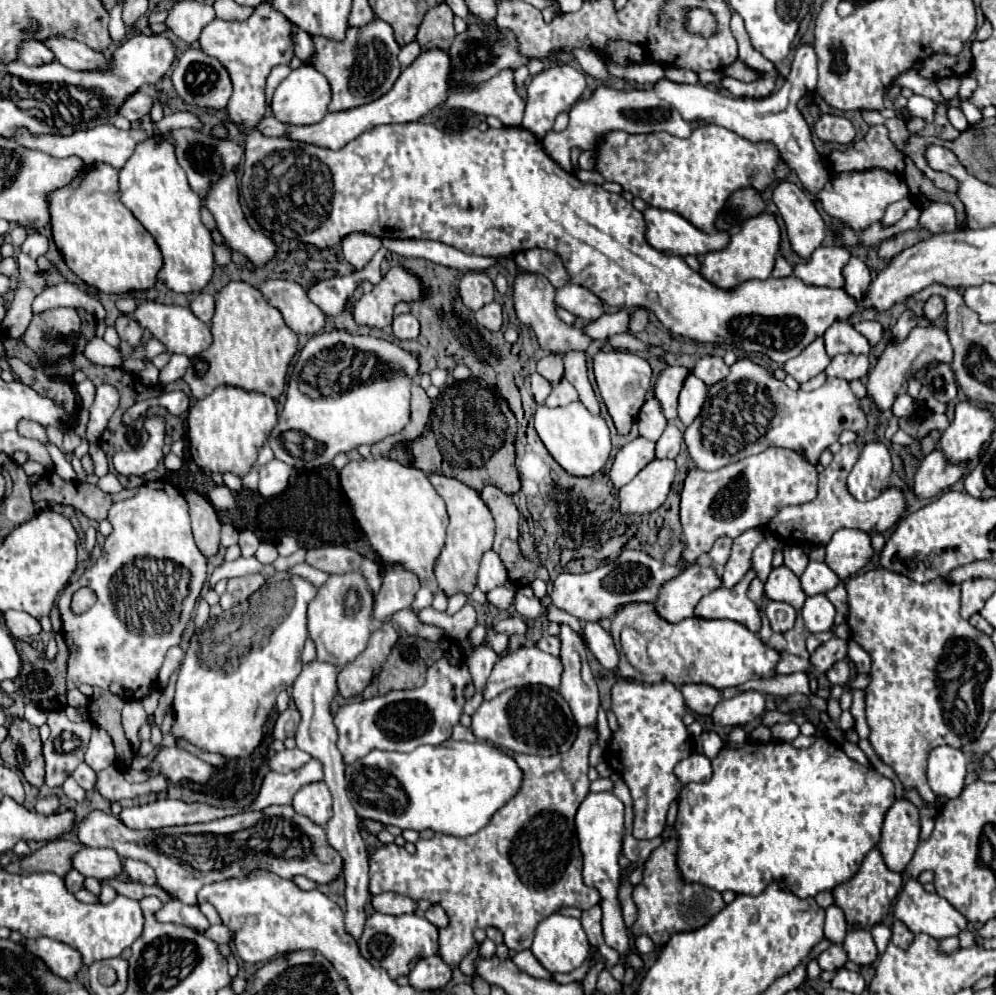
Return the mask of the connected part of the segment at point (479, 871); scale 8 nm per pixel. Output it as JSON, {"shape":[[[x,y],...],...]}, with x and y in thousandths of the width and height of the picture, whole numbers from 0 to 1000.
{"shape":[[[583,731],[575,751],[565,759],[541,761],[541,759],[517,759],[517,755],[509,755],[501,751],[507,759],[513,759],[525,775],[525,785],[521,795],[497,815],[493,825],[479,835],[477,839],[457,841],[447,837],[437,837],[433,843],[419,845],[419,857],[411,859],[407,851],[399,851],[397,847],[387,849],[377,855],[370,863],[370,897],[403,897],[413,904],[429,904],[437,910],[443,910],[453,928],[447,934],[441,934],[441,960],[453,972],[461,970],[463,964],[477,950],[475,934],[477,932],[499,932],[507,940],[507,950],[517,956],[525,956],[533,952],[533,944],[537,942],[537,932],[557,918],[563,912],[581,912],[593,914],[601,908],[601,895],[589,891],[583,881],[585,859],[579,849],[577,837],[577,817],[587,799],[591,797],[591,755],[595,747],[599,747],[597,731]]]}

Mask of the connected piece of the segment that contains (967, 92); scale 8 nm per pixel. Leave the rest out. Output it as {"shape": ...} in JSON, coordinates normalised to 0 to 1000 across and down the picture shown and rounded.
{"shape":[[[977,69],[971,75],[965,77],[965,84],[962,95],[967,98],[974,98],[977,91],[981,88],[979,70]]]}

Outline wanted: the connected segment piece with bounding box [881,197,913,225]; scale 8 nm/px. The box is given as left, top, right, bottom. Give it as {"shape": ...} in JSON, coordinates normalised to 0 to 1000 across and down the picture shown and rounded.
{"shape":[[[911,198],[911,200],[905,200],[905,202],[897,204],[897,206],[893,206],[885,224],[887,224],[887,226],[897,226],[897,224],[903,222],[903,220],[909,216],[909,212],[913,212],[915,208],[917,208],[917,202],[915,202],[913,198]]]}

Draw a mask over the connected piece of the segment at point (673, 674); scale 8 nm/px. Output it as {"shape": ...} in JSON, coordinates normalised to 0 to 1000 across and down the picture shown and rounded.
{"shape":[[[632,606],[628,608],[613,626],[613,638],[617,642],[617,650],[621,654],[621,668],[615,674],[621,680],[640,682],[646,686],[662,686],[672,684],[680,690],[690,686],[710,686],[722,694],[730,690],[742,690],[754,682],[774,682],[778,680],[778,670],[784,664],[784,656],[768,648],[760,636],[752,634],[740,624],[730,622],[686,622],[684,626],[672,626],[664,622],[654,606]]]}

